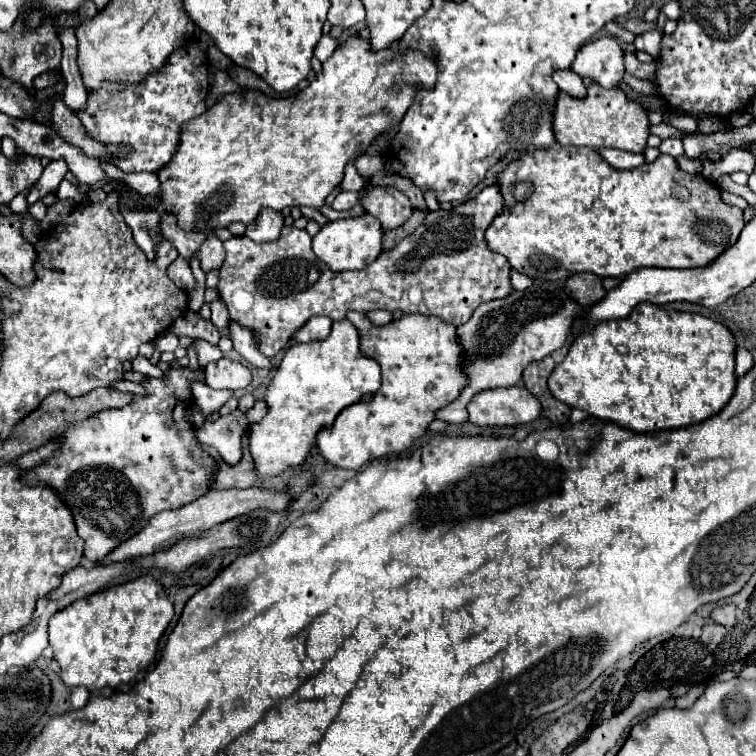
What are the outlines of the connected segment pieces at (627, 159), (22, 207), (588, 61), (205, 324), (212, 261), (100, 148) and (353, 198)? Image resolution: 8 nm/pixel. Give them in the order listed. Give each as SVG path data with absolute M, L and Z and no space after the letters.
M610 148L608 152L600 152L604 156L604 160L618 168L618 170L630 170L630 168L638 168L640 164L644 164L644 154L634 154L634 152L620 152Z
M26 190L18 194L11 200L9 207L10 209L13 210L13 212L15 213L25 213L26 212L26 210L28 209L28 203L26 201L26 196L28 194L28 191L29 190Z
M604 36L584 44L576 60L570 66L580 78L588 78L602 88L616 88L622 82L624 62L622 62L622 48L616 38Z
M190 311L184 312L174 324L170 327L170 331L174 332L176 336L190 336L190 338L202 338L210 344L218 344L220 340L220 332L218 328L208 322L208 320L202 320L198 314L194 314Z
M210 228L210 230L206 230L206 232L208 232L208 236L206 236L204 244L200 246L198 256L200 256L202 270L204 270L204 272L210 272L210 270L214 270L214 268L220 268L220 266L222 266L226 252L224 252L222 242L220 242L220 240L218 240L218 236L214 234L214 228Z
M62 100L52 102L50 110L50 128L68 144L80 148L86 156L98 158L98 160L112 160L112 158L124 158L130 156L132 148L128 144L100 144L88 132L84 130L78 116L64 106Z
M342 192L332 202L332 208L346 212L346 210L352 210L356 206L356 202L358 202L358 192Z

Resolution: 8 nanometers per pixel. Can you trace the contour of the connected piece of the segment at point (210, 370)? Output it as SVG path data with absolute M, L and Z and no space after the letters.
M222 358L218 362L210 362L204 368L204 382L210 388L230 388L230 390L242 390L250 384L250 370L242 366L240 362L232 362L228 358Z

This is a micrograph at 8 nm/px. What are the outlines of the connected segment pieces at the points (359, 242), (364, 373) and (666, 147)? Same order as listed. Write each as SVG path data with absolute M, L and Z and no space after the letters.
M370 214L354 216L354 218L344 218L344 220L334 220L322 226L322 230L314 236L312 248L320 260L324 260L334 272L344 272L344 270L360 270L368 264L372 264L380 252L382 252L382 224L378 218Z
M336 320L328 338L314 340L308 344L292 344L282 364L276 370L268 390L266 390L266 404L268 414L258 422L250 424L250 452L256 464L256 472L260 476L276 476L290 466L300 466L308 456L310 448L314 446L314 438L322 426L332 424L332 420L346 408L362 400L364 394L374 394L380 388L380 364L374 358L368 358L360 352L362 336L354 324L348 320Z
M676 138L662 140L659 150L661 154L667 154L674 158L684 156L684 146L682 140Z

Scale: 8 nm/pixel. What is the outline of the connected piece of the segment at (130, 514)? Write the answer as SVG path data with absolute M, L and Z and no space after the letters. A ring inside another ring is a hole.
M174 366L166 380L150 378L144 388L148 392L146 398L134 396L132 404L118 408L118 410L104 410L92 420L84 420L80 424L74 424L64 432L64 448L54 454L48 462L28 470L24 474L24 480L28 484L46 482L50 484L60 498L68 504L68 508L74 514L78 536L86 542L84 556L90 562L96 562L104 558L116 544L128 540L128 536L140 532L144 524L162 510L174 510L182 508L188 502L194 502L196 498L204 496L210 490L210 484L220 470L220 466L198 446L194 438L192 424L186 420L186 428L178 428L174 420L174 410L186 410L186 406L192 402L190 384L188 378L202 380L202 370L198 374L192 374L188 368ZM186 468L186 476L178 476L180 470Z

